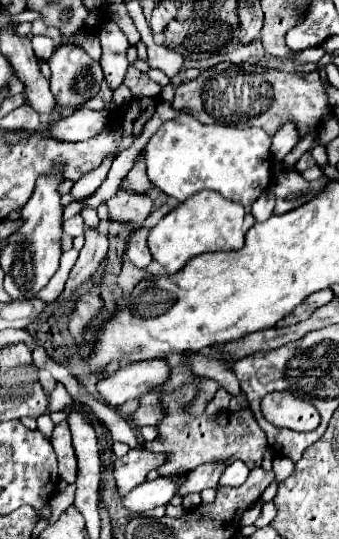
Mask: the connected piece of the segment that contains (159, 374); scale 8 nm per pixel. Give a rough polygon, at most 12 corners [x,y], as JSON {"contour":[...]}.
{"contour":[[167,361],[123,365],[99,379],[97,391],[107,405],[163,385]]}

